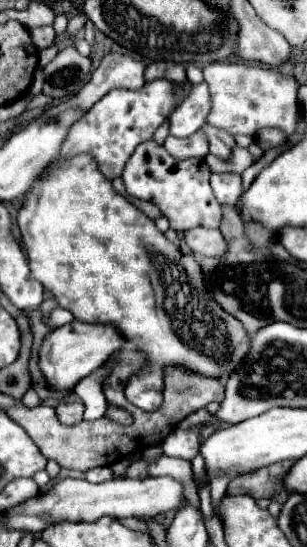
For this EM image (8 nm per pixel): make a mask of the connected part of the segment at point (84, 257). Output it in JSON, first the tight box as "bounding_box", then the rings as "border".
{"bounding_box":[18,155,250,411],"border":[[[90,155],[66,159],[62,167],[38,179],[30,191],[30,199],[26,199],[26,207],[18,211],[18,225],[28,253],[30,271],[46,291],[54,293],[58,305],[72,311],[78,321],[118,327],[118,333],[144,353],[146,365],[130,375],[124,387],[126,399],[142,411],[156,411],[160,407],[166,367],[182,367],[204,377],[228,379],[248,355],[250,335],[236,317],[216,303],[206,287],[196,255],[182,253],[156,229],[150,217],[118,195],[112,181],[98,171]]]}

